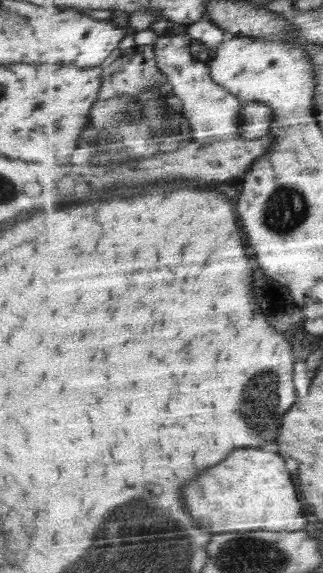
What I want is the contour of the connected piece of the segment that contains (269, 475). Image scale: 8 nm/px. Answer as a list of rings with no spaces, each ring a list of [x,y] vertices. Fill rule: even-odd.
[[[259,448],[235,450],[223,464],[217,464],[185,488],[189,512],[203,530],[213,535],[251,531],[301,531],[307,528],[303,504],[291,472],[285,472],[285,458]]]

